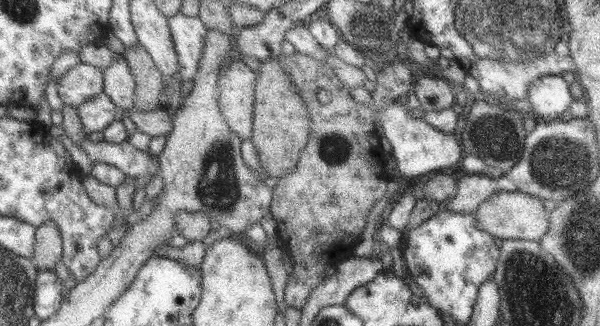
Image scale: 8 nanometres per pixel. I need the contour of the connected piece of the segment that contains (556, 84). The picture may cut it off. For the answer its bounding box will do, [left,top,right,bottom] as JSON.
[528,76,572,120]

